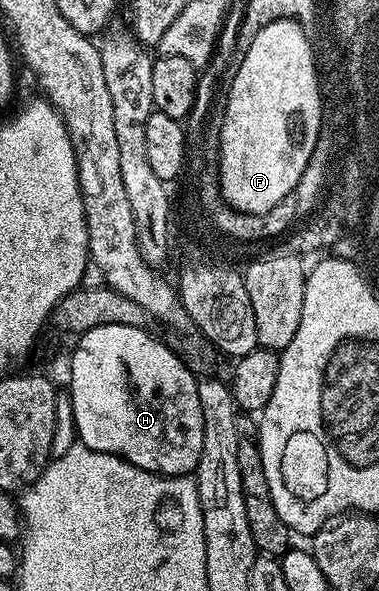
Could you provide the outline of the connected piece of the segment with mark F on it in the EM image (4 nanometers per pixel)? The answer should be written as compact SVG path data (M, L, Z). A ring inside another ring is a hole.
M282 19L275 20L263 27L256 34L254 41L251 42L250 49L239 66L238 73L230 84L229 96L226 98L226 112L223 118L220 148L220 195L224 197L224 203L228 207L242 214L266 214L272 208L284 200L290 199L294 194L293 187L297 183L302 183L303 177L308 173L308 159L311 158L312 151L319 138L322 120L322 96L321 96L321 77L318 75L317 58L315 55L314 41L310 33L306 30L300 20Z

